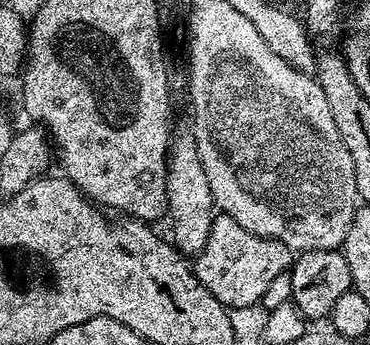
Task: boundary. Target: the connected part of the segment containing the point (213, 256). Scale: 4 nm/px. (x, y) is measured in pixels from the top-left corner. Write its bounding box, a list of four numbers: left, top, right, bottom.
[195,215,295,311]

